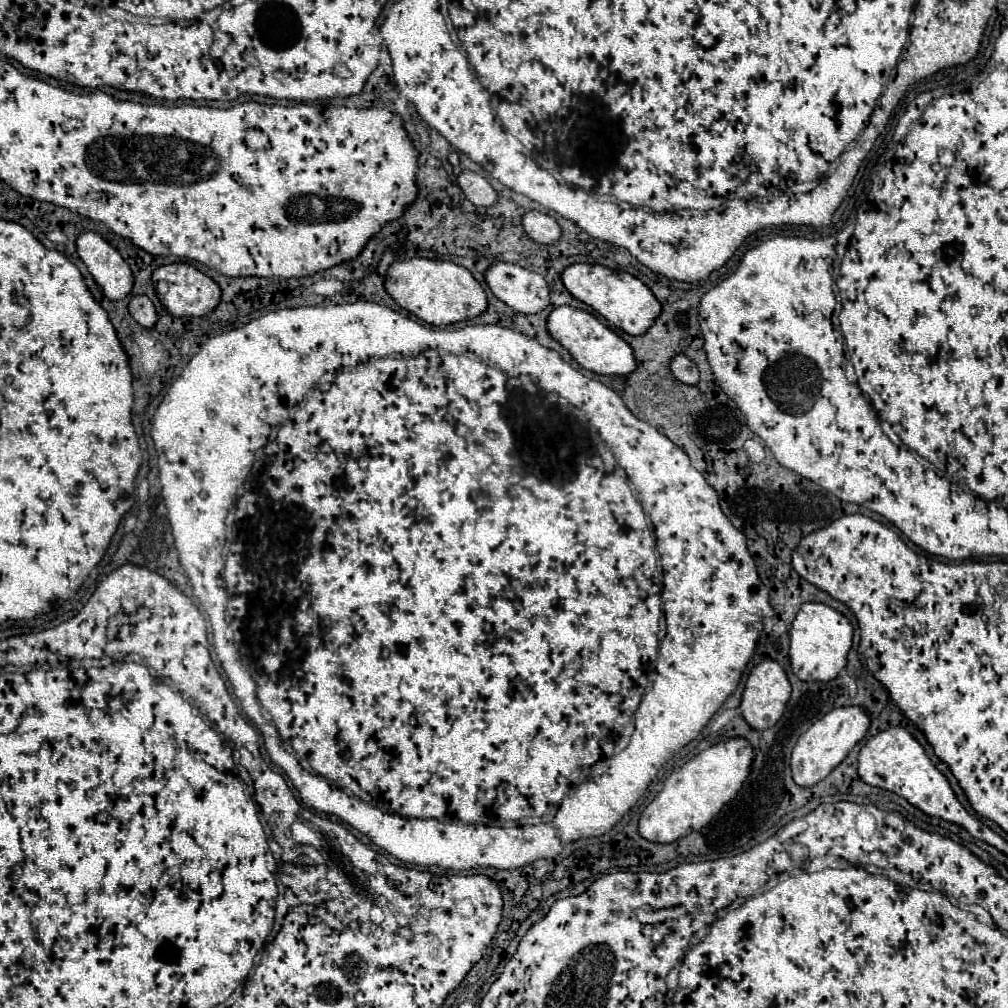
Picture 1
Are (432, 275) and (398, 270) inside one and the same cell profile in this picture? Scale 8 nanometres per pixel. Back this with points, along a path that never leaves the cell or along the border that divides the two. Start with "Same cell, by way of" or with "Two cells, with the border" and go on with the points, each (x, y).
Same cell, by way of (417, 268)

